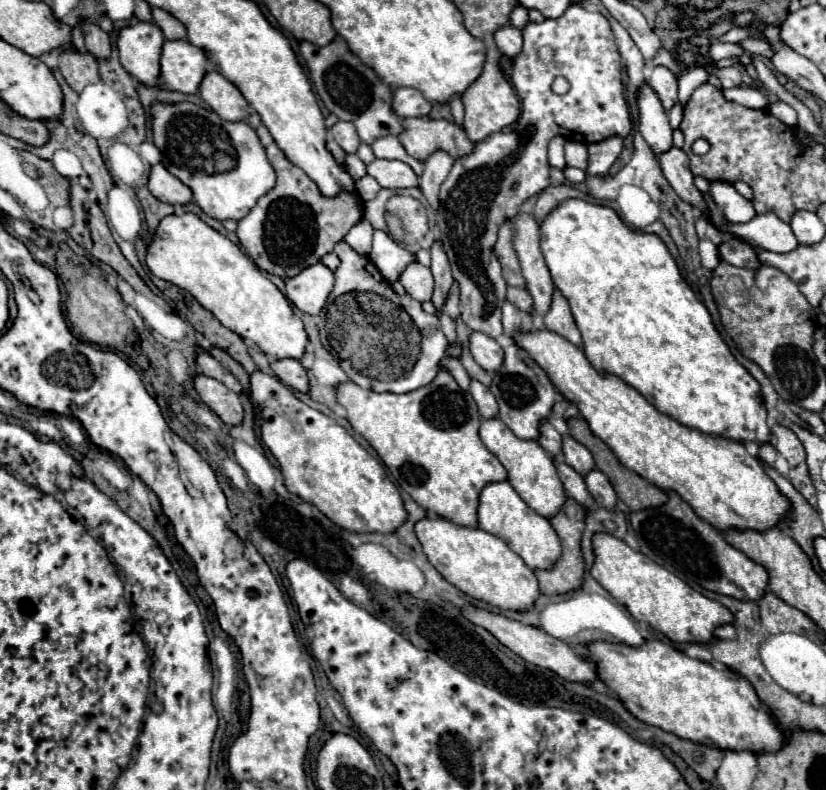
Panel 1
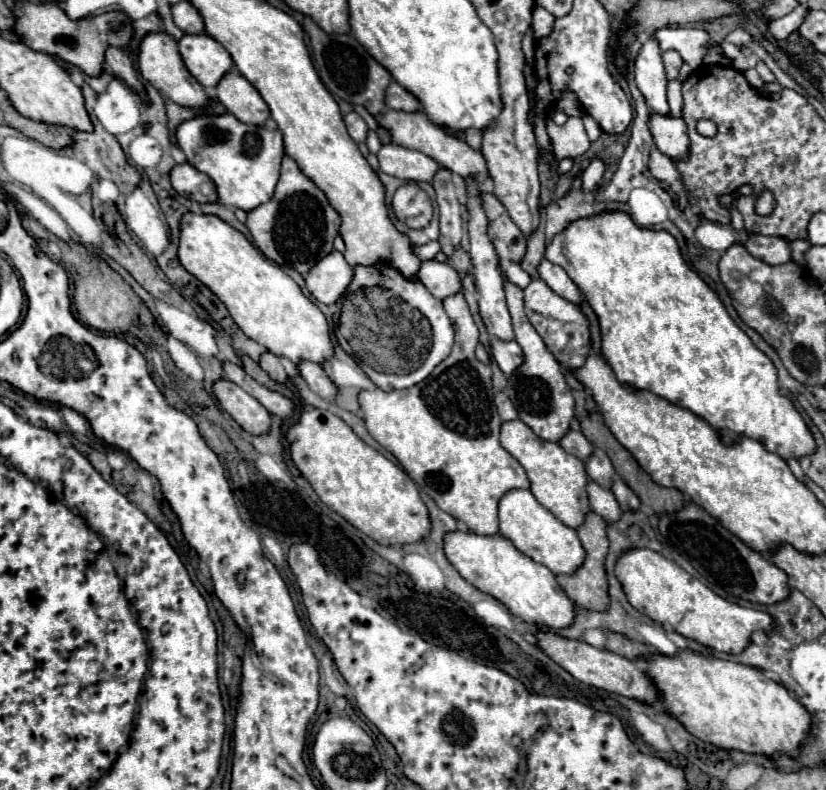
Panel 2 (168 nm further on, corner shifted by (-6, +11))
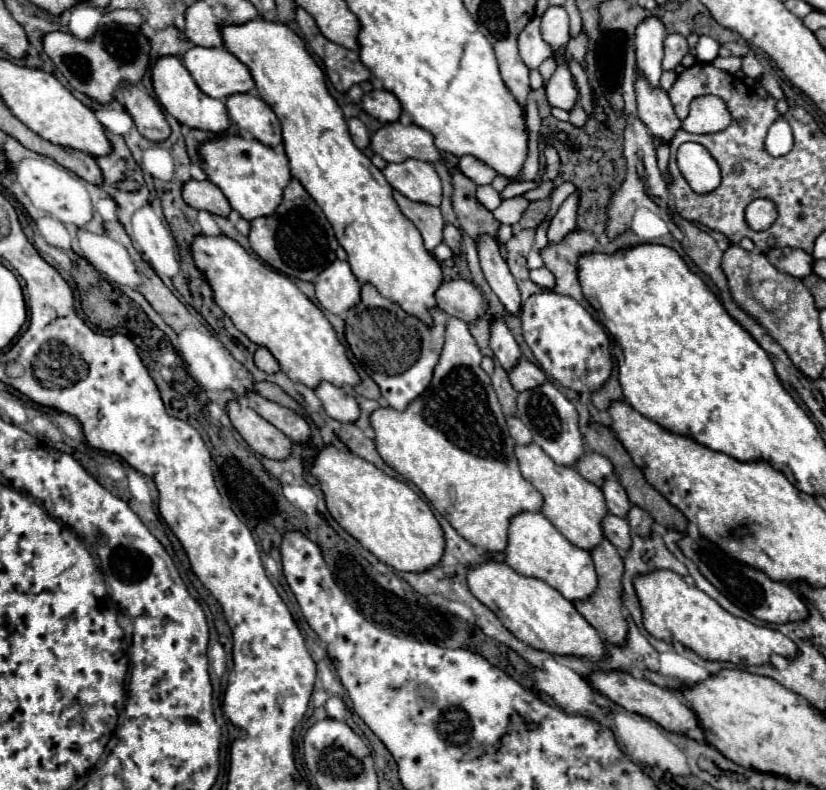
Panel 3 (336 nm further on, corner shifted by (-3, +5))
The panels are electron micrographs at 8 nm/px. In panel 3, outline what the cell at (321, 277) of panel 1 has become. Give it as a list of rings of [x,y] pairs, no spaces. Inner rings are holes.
[[[333,261],[313,281],[317,301],[331,313],[345,313],[359,303],[361,283],[355,279],[347,261]]]

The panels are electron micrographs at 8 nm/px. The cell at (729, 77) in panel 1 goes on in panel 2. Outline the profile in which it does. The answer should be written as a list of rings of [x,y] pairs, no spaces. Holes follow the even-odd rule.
[[[664,27],[664,29],[658,29],[654,37],[660,41],[662,51],[668,51],[668,49],[678,51],[692,69],[698,69],[702,65],[706,51],[712,45],[716,45],[706,31],[694,29],[694,27],[678,27],[678,29]]]

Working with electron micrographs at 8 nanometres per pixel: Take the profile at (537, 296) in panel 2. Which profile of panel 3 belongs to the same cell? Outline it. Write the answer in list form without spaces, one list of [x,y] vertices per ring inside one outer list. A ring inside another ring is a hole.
[[[541,291],[523,303],[523,339],[533,351],[539,367],[573,391],[595,391],[611,373],[611,351],[605,329],[571,297]]]

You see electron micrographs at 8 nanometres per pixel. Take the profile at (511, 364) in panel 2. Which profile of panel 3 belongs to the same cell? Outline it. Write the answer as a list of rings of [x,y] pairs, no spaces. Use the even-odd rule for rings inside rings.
[[[521,357],[519,363],[509,371],[509,383],[513,385],[515,391],[533,389],[533,387],[541,385],[545,379],[547,379],[545,373],[537,365],[527,361],[525,357]]]

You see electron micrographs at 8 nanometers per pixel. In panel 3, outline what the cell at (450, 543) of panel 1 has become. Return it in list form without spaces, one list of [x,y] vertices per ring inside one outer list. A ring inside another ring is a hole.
[[[487,559],[479,565],[467,567],[467,585],[469,591],[483,605],[487,605],[501,619],[501,623],[523,643],[547,653],[589,657],[593,661],[605,655],[601,635],[583,619],[583,615],[573,607],[571,601],[567,601],[545,581],[525,577],[503,561]]]

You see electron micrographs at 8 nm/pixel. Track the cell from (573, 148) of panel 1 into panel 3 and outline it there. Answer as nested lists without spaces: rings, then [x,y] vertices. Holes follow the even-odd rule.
[[[549,179],[549,181],[543,181],[537,189],[531,189],[531,191],[527,191],[525,193],[525,197],[529,199],[529,201],[537,201],[537,199],[547,199],[549,195],[551,195],[551,191],[553,191],[553,187],[555,187],[555,183]]]

